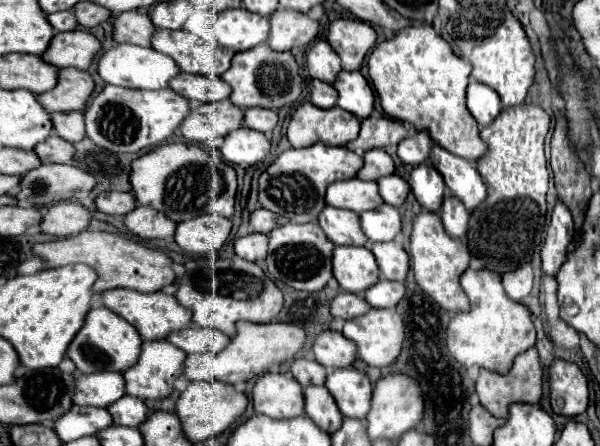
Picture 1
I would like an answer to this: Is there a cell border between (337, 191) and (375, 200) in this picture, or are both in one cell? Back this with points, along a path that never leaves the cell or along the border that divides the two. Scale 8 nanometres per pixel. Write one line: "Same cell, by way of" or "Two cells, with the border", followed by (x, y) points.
Same cell, by way of (356, 196)

